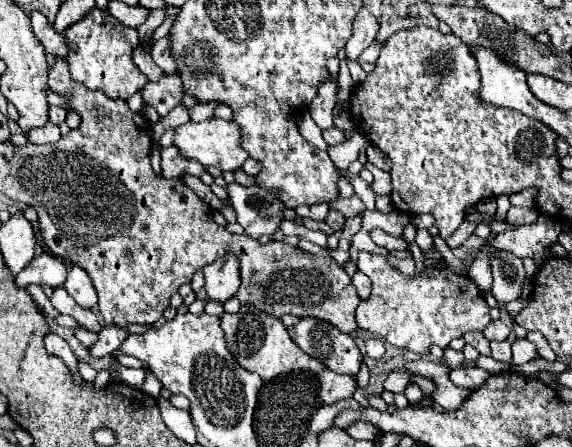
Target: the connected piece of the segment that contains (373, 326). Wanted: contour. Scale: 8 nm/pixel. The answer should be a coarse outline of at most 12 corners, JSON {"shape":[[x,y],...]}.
{"shape":[[359,253],[373,281],[355,321],[395,347],[425,353],[489,325],[469,277],[441,263],[403,277]]}

